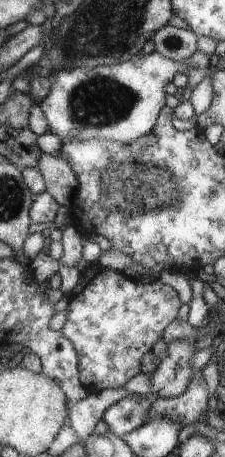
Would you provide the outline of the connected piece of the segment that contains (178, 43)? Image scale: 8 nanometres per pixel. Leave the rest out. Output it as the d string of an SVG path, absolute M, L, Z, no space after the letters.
M170 24L163 27L152 40L161 56L177 62L189 60L198 51L198 36L193 31L177 29Z

